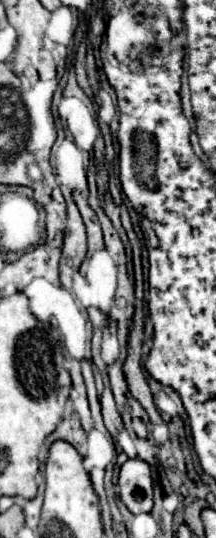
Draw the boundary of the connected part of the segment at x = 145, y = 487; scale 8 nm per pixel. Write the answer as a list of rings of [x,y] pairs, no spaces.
[[[138,458],[126,460],[120,478],[120,500],[132,514],[142,514],[152,510],[152,476],[150,466]]]

